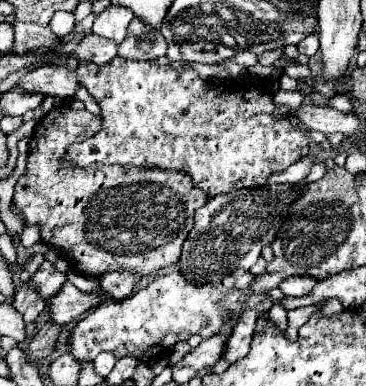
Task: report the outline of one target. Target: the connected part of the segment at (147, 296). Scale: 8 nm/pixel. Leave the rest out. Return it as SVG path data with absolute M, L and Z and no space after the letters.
M69 269L67 279L77 289L101 293L103 297L101 303L69 331L65 347L77 361L93 361L101 351L113 351L117 357L133 355L141 363L147 363L149 359L159 355L159 347L171 349L175 343L185 341L191 335L209 339L213 337L213 333L217 333L217 329L221 329L221 325L225 325L225 321L235 327L239 319L225 317L225 313L221 313L221 293L227 293L227 289L241 289L245 297L249 297L249 301L245 301L245 309L249 305L257 305L261 297L267 297L267 293L249 293L249 285L253 285L253 275L243 269L235 269L217 285L191 285L181 273L161 275L145 289L121 301L111 299L111 295L99 287L95 277L87 277Z

